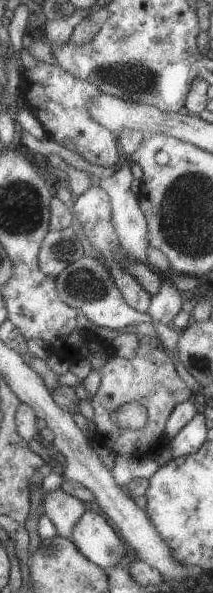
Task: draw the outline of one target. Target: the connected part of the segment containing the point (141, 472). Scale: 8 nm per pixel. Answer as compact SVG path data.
M116 454L111 476L118 487L124 487L131 479L148 479L156 468L158 465L146 457Z

